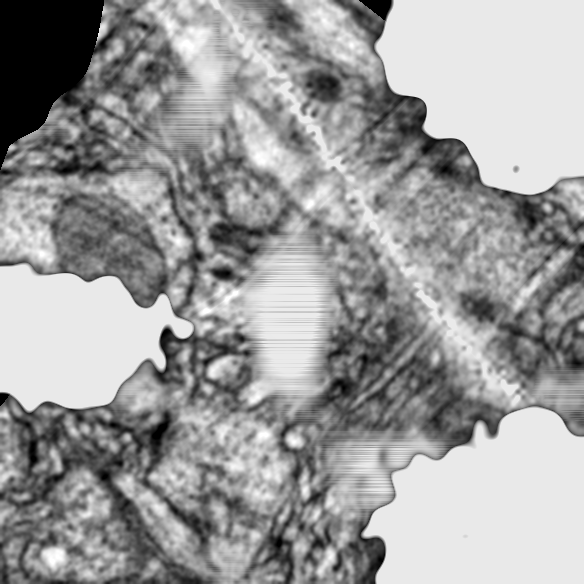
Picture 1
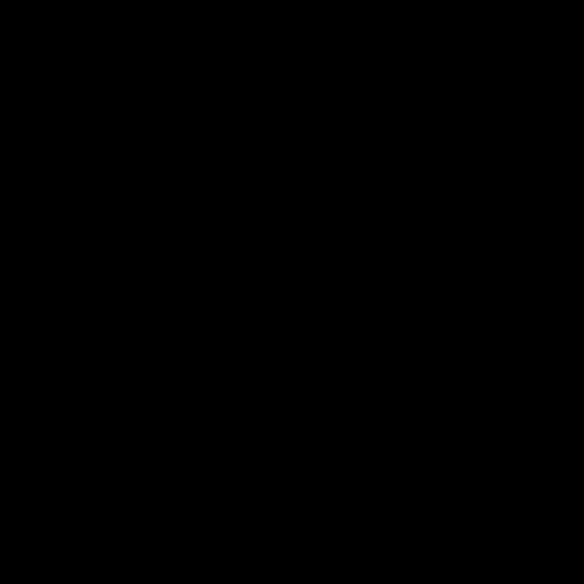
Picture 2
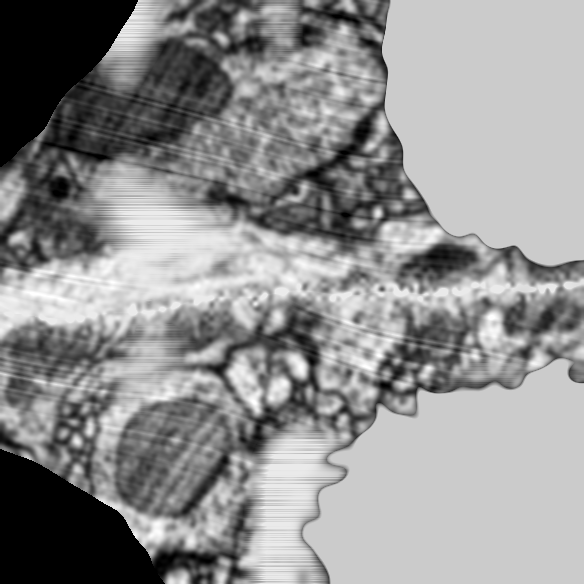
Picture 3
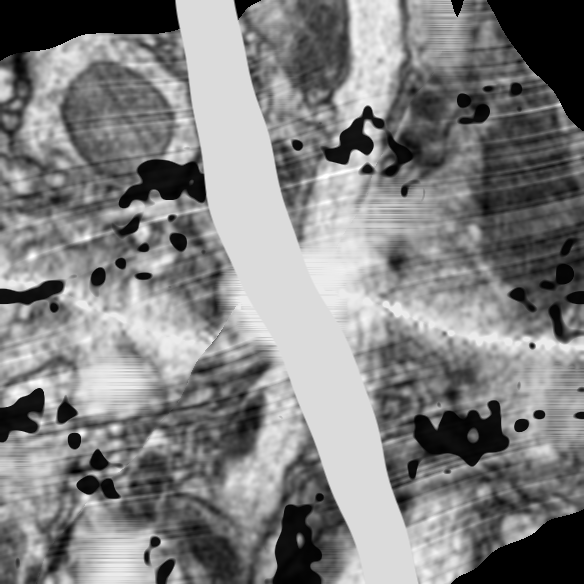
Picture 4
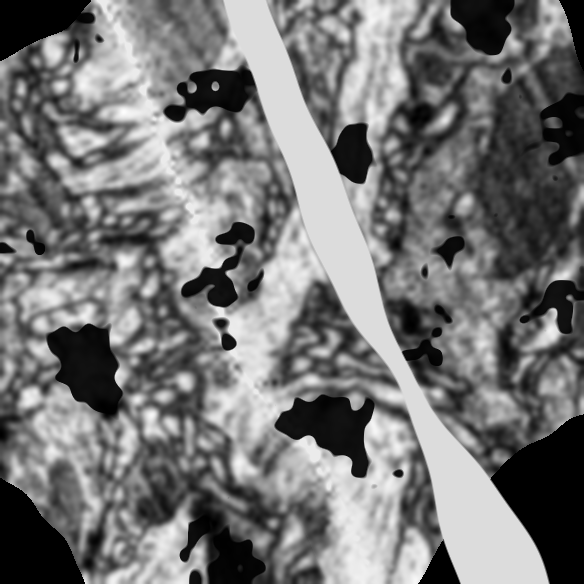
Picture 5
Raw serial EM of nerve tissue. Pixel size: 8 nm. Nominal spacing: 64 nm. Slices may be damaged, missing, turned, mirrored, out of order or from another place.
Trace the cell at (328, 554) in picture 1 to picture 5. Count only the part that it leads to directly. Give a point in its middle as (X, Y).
(129, 445)

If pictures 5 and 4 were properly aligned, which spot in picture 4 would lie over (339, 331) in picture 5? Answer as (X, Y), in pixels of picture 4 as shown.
(426, 367)

